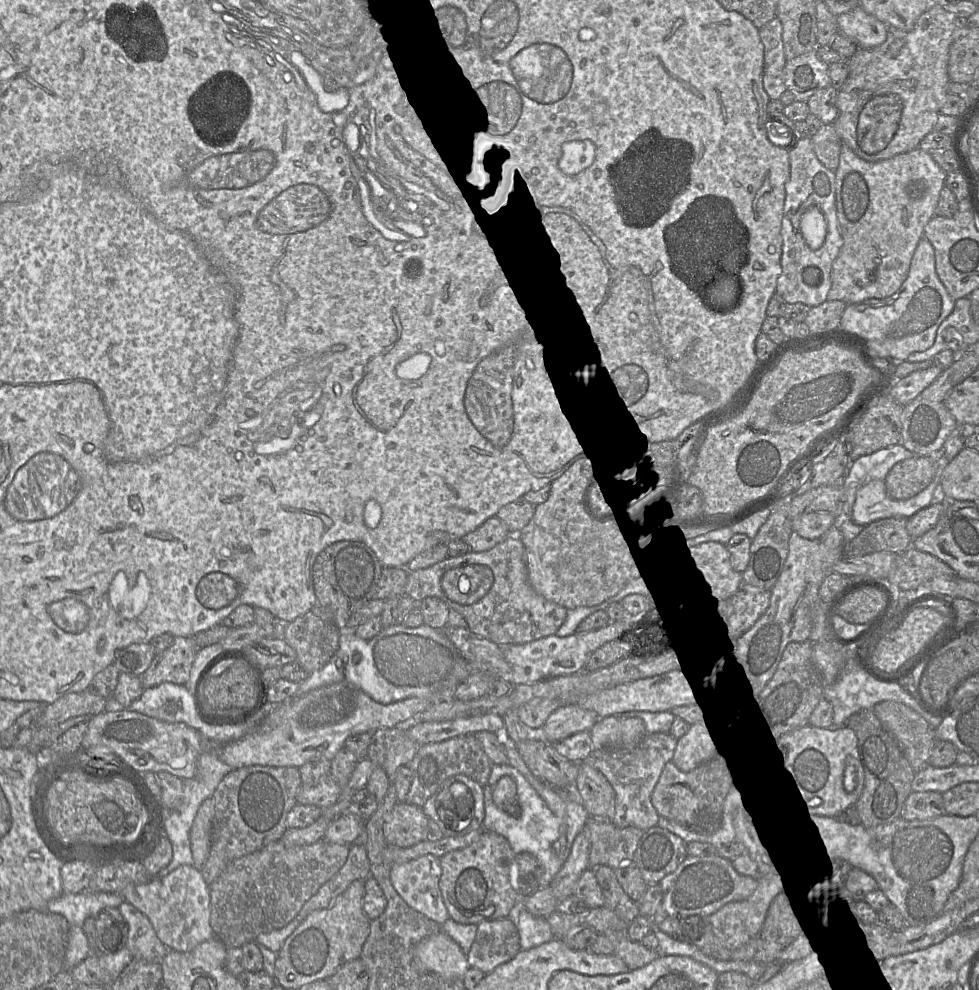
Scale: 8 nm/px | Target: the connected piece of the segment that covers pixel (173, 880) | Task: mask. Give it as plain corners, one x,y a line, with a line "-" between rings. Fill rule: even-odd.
182,865
164,877
152,877
149,882
127,886
120,894
124,902
133,905
150,920
158,938
169,949
188,952
214,937
211,925
211,897
201,871
193,865

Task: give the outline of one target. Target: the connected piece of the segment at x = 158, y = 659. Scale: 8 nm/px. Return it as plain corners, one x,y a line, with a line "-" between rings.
174,637
172,645
157,654
149,668
139,676
143,688
152,688
164,682
186,684
199,649
194,637

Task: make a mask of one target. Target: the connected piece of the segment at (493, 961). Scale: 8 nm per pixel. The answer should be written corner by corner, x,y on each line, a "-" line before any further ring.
510,918
481,922
467,954
470,968
489,974
521,951
519,932

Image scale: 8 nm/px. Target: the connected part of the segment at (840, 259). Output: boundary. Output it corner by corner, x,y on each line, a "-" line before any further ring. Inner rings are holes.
842,144
839,166
835,171
835,199
843,246
832,264
832,284
827,300
840,300
849,305
868,299
884,299
899,290
908,276
912,257
924,235
924,227
935,215
946,175
932,154
919,147
889,159
868,162

